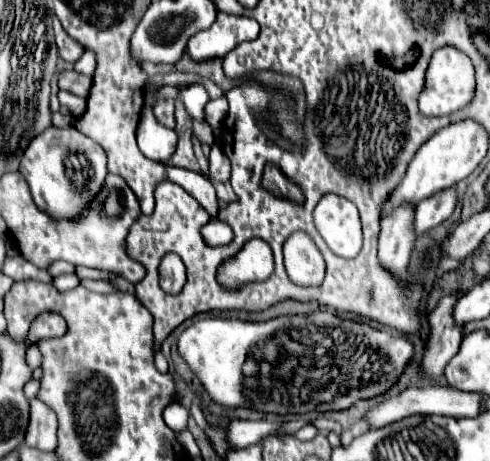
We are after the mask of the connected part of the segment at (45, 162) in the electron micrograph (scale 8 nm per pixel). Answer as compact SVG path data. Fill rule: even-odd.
M51 126L45 132L41 132L41 136L35 136L31 140L29 148L23 154L21 168L19 168L31 188L33 200L39 206L39 210L47 212L51 218L57 218L57 220L77 216L77 212L81 212L81 208L85 208L89 204L89 200L101 190L101 184L105 180L105 176L101 176L101 174L93 176L91 184L97 182L97 190L85 190L85 192L81 192L81 196L77 196L77 192L73 192L73 184L69 184L69 176L65 176L65 158L73 152L83 152L85 156L87 156L87 152L101 152L101 158L105 158L103 148L97 142L93 142L91 138L77 132L73 126L69 126L67 130Z

